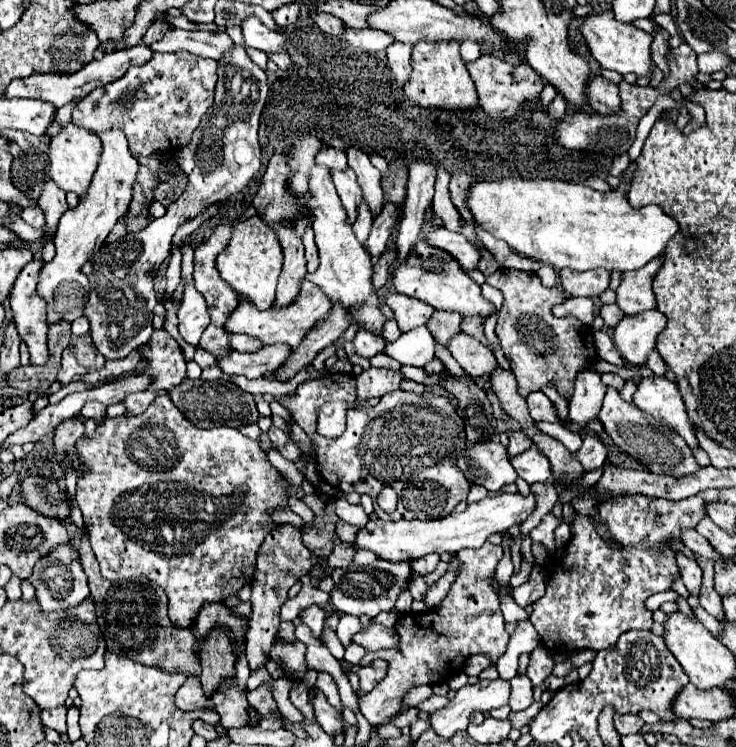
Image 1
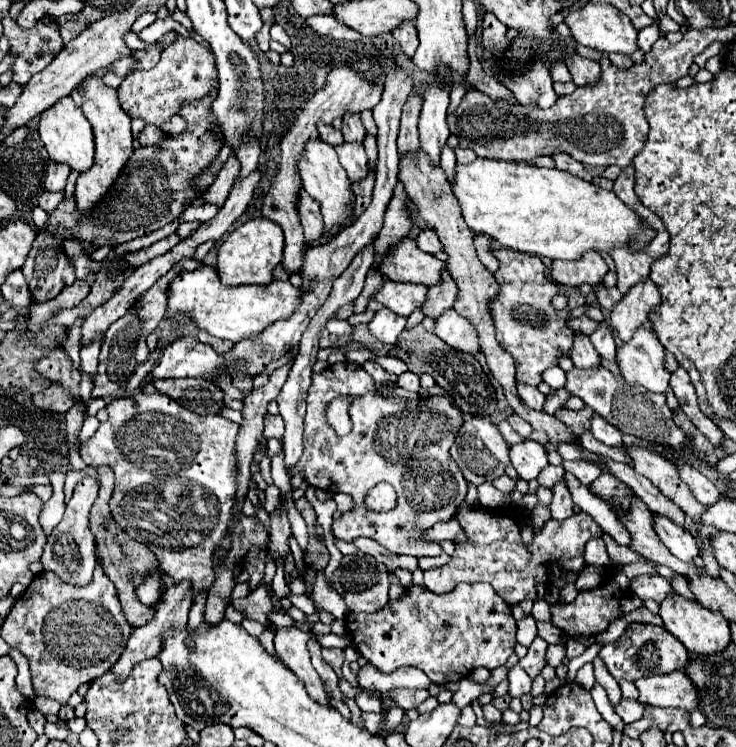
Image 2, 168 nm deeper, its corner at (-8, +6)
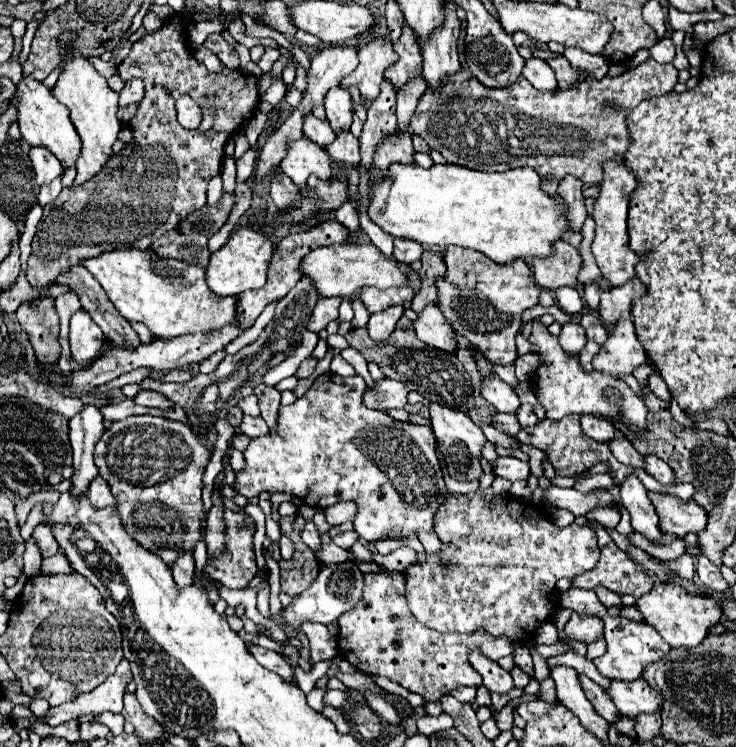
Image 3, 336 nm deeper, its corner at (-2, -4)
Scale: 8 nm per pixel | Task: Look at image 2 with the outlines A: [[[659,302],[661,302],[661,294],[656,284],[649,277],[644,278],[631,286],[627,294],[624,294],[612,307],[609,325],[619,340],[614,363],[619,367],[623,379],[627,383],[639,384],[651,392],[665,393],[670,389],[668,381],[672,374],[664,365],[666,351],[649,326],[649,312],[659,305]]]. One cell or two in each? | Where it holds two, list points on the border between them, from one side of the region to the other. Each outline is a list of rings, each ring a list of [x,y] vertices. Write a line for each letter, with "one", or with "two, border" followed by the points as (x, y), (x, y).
A: two, border (648, 325), (640, 325), (631, 334), (629, 339), (619, 342)

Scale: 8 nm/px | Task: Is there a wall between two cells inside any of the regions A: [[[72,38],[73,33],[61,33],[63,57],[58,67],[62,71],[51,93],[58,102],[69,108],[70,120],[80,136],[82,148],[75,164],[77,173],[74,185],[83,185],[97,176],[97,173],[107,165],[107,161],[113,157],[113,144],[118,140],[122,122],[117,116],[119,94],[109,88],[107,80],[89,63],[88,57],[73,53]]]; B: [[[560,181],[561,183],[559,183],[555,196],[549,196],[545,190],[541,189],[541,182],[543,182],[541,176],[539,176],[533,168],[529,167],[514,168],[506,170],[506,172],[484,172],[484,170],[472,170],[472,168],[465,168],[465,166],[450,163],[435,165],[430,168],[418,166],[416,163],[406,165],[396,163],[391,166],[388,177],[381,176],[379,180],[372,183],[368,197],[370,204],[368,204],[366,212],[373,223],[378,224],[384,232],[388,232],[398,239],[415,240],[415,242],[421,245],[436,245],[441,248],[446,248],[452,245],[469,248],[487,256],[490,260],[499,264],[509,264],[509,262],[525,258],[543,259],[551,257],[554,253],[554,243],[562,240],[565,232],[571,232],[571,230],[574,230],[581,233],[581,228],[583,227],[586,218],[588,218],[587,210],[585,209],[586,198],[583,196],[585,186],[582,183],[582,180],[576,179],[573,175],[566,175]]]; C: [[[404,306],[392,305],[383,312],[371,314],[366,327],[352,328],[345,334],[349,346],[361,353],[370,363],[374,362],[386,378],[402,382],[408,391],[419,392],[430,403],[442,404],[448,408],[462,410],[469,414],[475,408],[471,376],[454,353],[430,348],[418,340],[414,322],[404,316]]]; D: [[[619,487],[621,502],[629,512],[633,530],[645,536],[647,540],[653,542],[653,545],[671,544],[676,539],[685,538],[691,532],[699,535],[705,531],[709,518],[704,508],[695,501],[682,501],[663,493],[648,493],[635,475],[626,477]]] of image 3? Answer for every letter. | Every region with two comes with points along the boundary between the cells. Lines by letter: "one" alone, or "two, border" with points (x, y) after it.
A: one
B: two, border (556, 193), (566, 203), (568, 222), (573, 229)
C: two, border (402, 314), (392, 334), (386, 339), (373, 340), (368, 335), (366, 326)
D: two, border (648, 493), (649, 501), (657, 514), (657, 525), (663, 532), (671, 534), (676, 538)

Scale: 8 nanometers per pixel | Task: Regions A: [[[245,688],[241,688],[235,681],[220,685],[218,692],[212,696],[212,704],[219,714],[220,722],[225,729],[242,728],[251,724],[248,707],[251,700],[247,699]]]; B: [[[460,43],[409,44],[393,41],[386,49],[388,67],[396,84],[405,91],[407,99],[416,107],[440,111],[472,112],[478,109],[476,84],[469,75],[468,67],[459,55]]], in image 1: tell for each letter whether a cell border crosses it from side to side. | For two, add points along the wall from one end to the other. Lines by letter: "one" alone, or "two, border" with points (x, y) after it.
A: one
B: two, border (413, 45), (410, 56), (410, 78), (403, 88)

